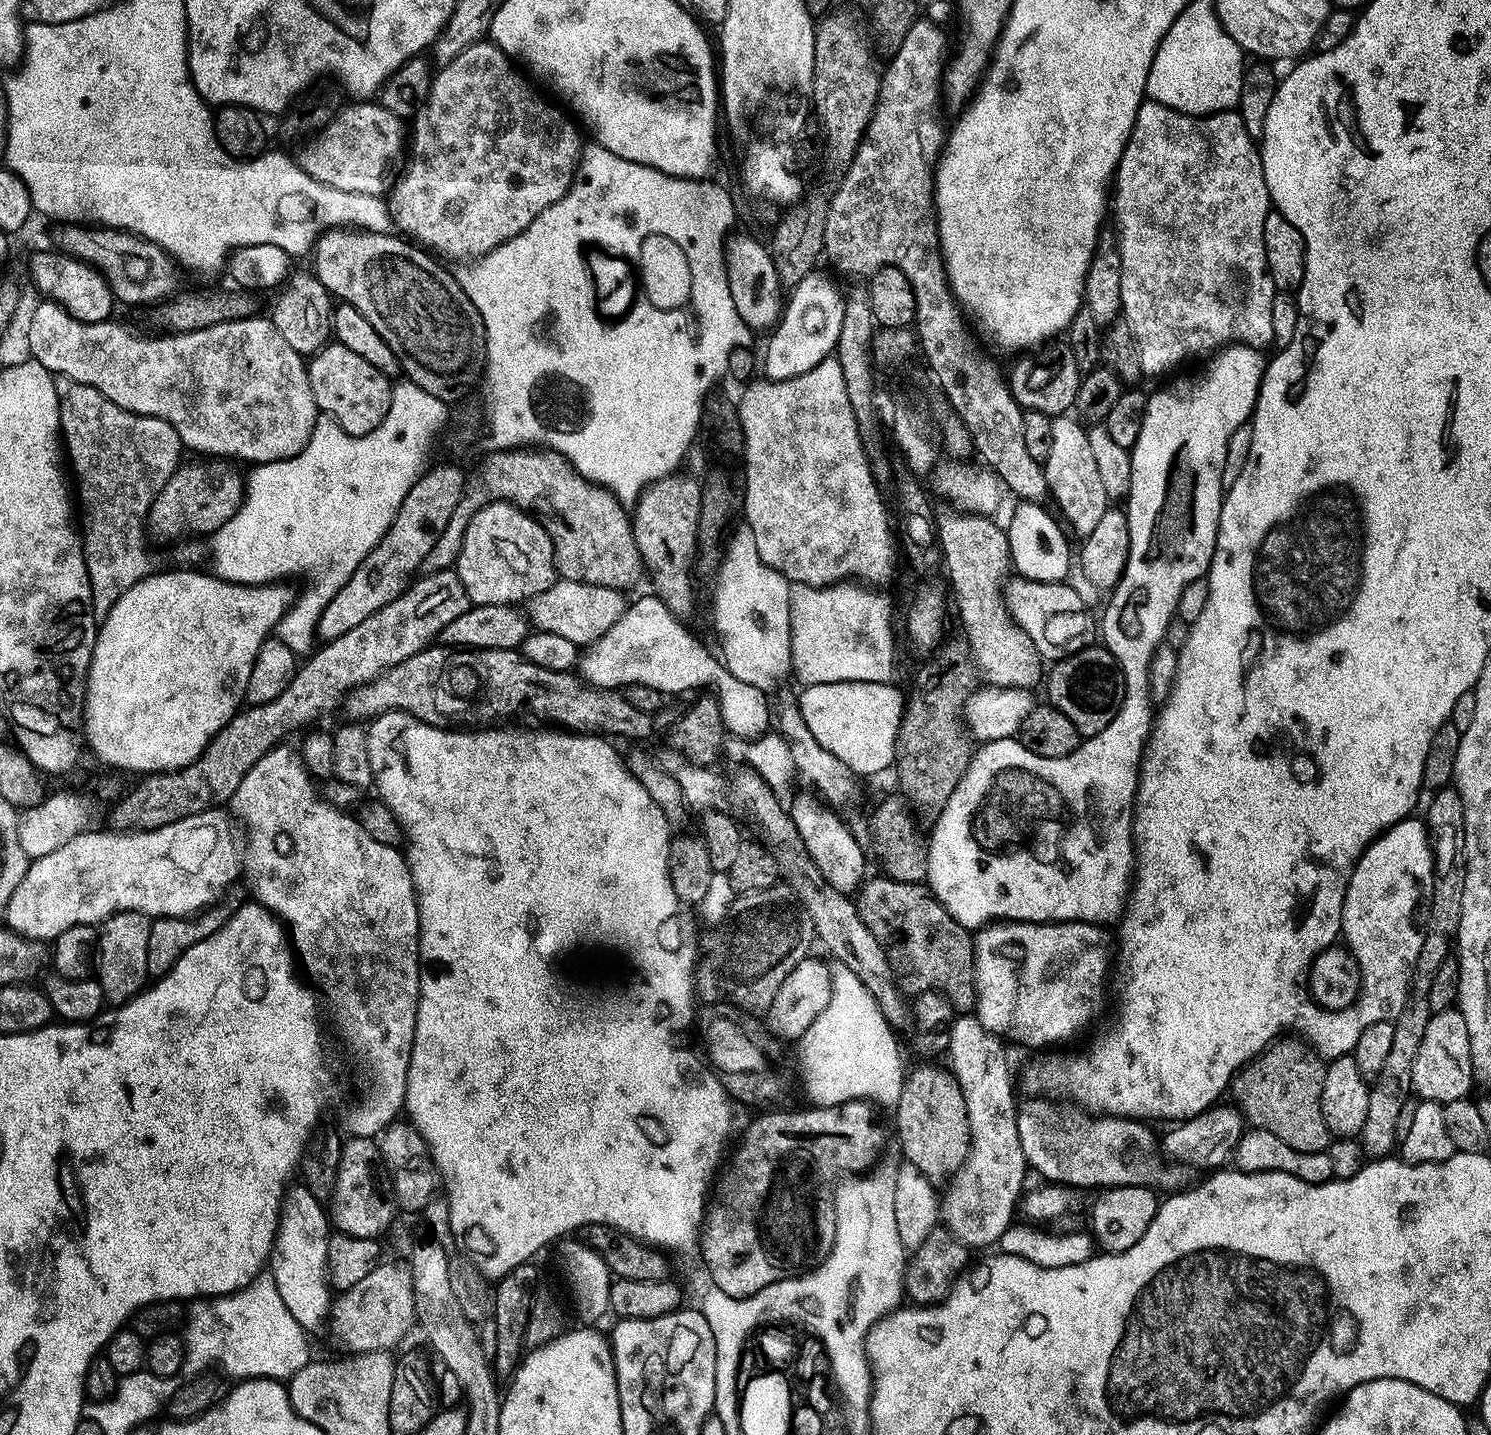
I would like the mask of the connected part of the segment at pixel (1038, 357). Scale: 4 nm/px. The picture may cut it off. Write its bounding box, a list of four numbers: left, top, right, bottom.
[1006,342,1082,417]

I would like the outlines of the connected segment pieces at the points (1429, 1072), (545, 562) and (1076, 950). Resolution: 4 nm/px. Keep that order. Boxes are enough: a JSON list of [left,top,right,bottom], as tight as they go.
[[1412,1007,1474,1105],[454,500,557,606],[974,920,1110,1048]]

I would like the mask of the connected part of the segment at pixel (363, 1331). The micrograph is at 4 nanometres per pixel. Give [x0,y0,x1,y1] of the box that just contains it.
[330,1262,415,1353]

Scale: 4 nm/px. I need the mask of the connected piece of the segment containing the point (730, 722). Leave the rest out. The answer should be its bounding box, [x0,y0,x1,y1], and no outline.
[578,594,772,742]

